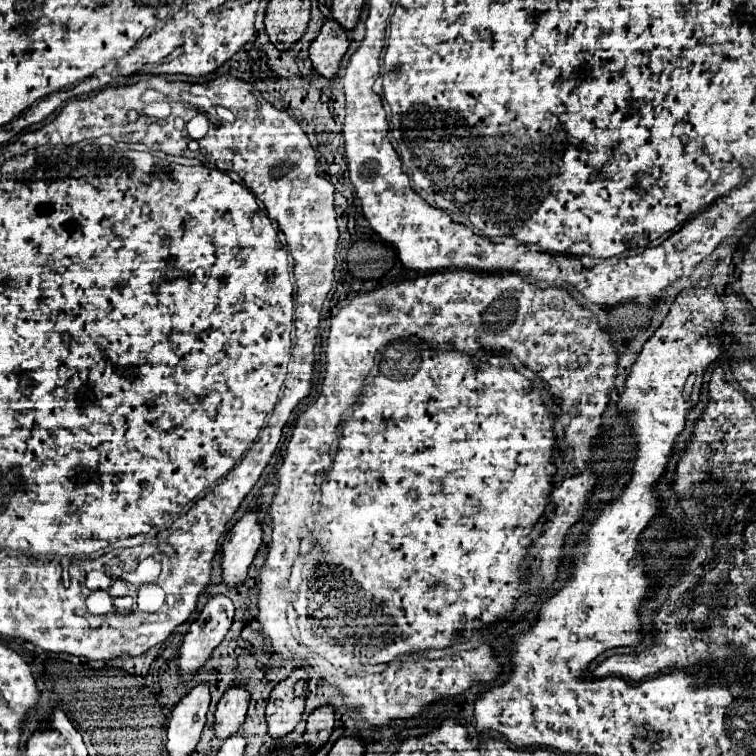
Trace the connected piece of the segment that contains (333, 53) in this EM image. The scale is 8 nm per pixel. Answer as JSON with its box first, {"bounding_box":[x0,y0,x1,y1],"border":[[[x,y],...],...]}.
{"bounding_box":[310,19,348,81],"border":[[[330,19],[324,23],[318,37],[310,45],[310,61],[318,75],[332,81],[340,69],[340,61],[346,51],[348,51],[346,31],[334,19]]]}

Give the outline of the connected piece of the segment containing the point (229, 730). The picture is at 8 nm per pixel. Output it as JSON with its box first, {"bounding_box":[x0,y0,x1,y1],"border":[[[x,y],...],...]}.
{"bounding_box":[214,687,250,739],"border":[[[230,687],[214,713],[214,733],[218,739],[228,739],[240,731],[240,725],[246,719],[250,693],[244,687]]]}

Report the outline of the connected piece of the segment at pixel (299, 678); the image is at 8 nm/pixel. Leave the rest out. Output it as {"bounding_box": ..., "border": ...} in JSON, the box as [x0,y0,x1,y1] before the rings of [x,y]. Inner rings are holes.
{"bounding_box":[266,669,308,739],"border":[[[294,669],[292,675],[280,681],[266,707],[266,723],[268,735],[272,739],[280,739],[296,729],[302,719],[304,701],[306,701],[308,673],[306,669]]]}

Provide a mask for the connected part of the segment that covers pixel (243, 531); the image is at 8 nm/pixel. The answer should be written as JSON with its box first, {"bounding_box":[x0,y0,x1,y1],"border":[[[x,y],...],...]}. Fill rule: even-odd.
{"bounding_box":[222,509,262,587],"border":[[[256,509],[244,513],[244,517],[232,527],[230,537],[222,545],[222,583],[226,587],[236,587],[246,581],[248,567],[262,545],[262,529],[256,517]]]}

